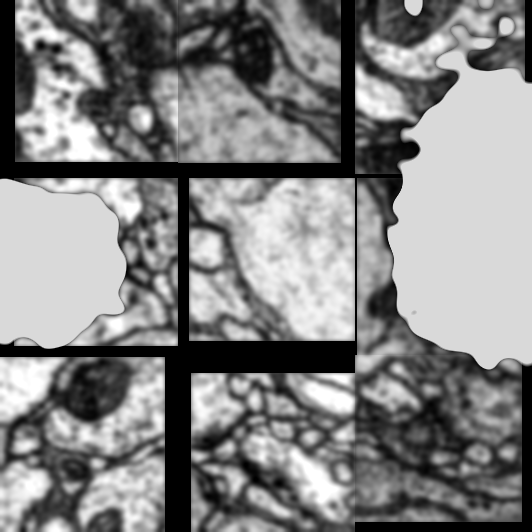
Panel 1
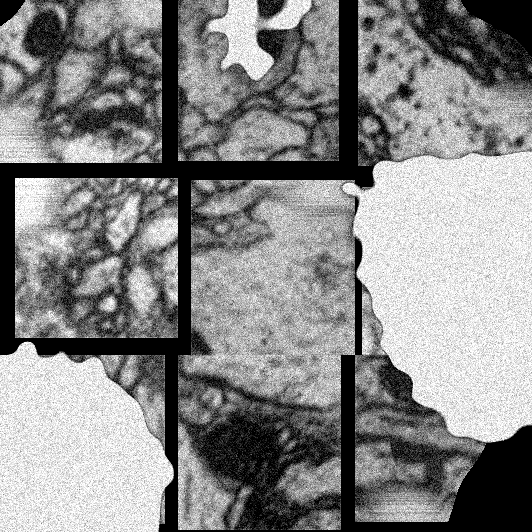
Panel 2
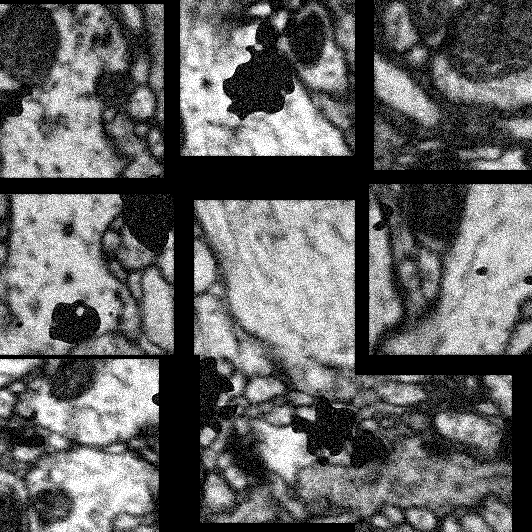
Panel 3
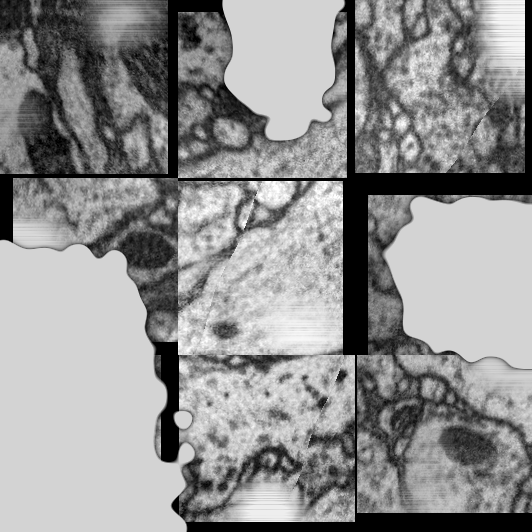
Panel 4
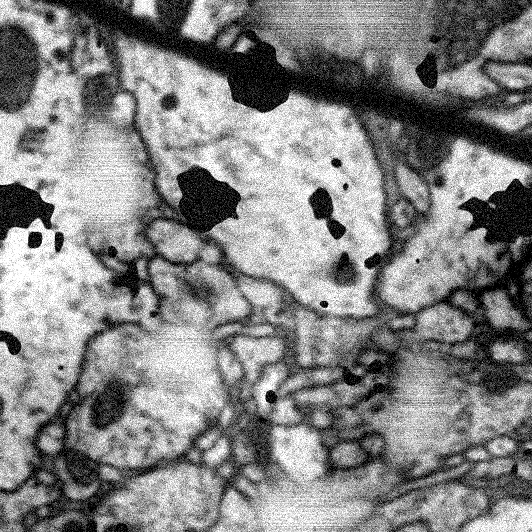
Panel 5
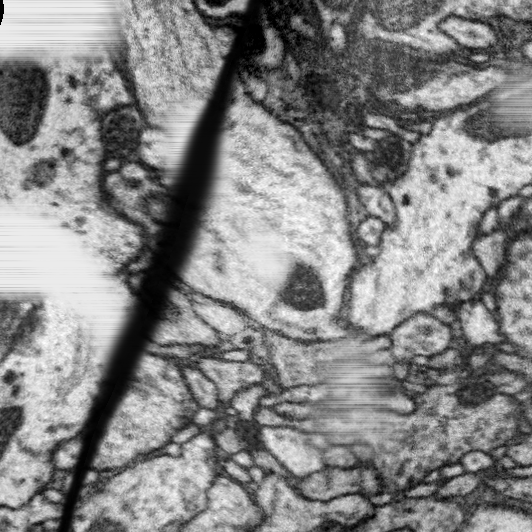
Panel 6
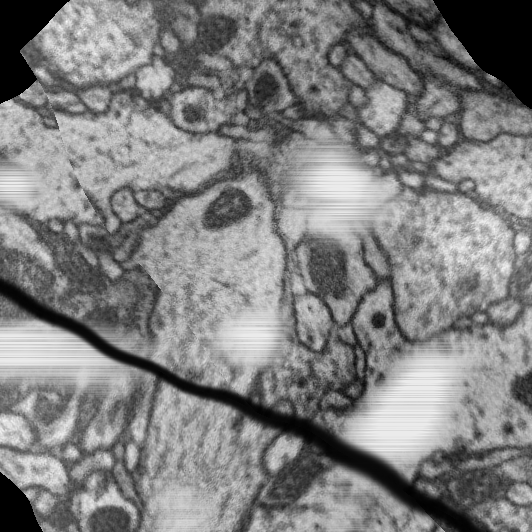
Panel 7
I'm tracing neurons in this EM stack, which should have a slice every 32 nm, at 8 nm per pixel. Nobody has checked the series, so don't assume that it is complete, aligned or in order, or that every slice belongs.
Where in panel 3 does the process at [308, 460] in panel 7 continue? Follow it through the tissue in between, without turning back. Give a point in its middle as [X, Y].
[113, 89]

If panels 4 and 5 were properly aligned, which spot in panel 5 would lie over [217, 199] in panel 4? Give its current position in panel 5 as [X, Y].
[169, 283]

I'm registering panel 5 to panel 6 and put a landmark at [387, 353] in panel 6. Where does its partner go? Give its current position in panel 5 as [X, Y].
[409, 336]

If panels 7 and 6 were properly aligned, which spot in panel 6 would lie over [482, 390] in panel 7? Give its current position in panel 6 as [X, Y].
[48, 388]

